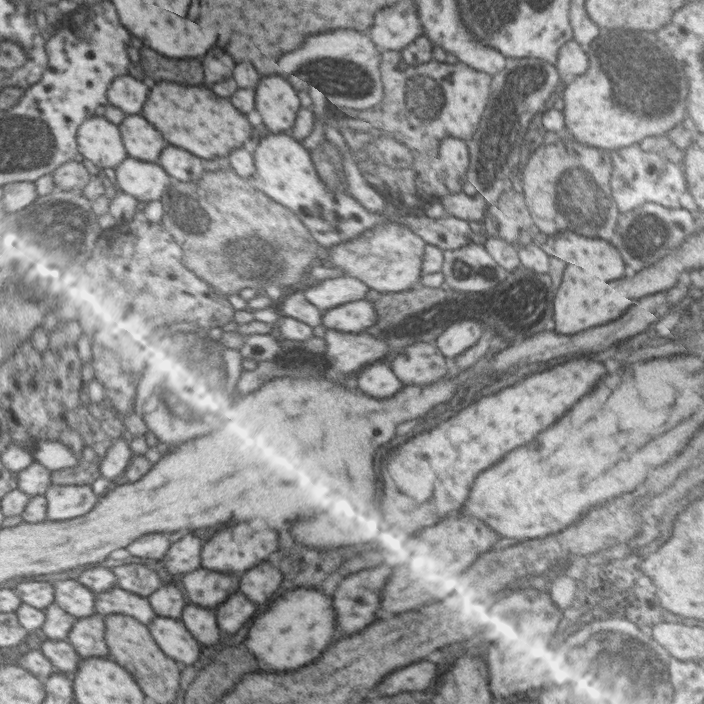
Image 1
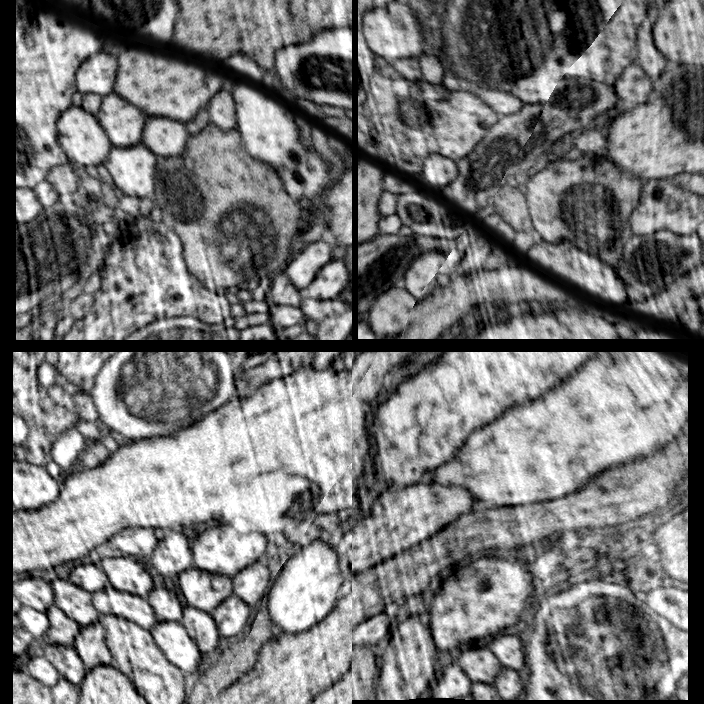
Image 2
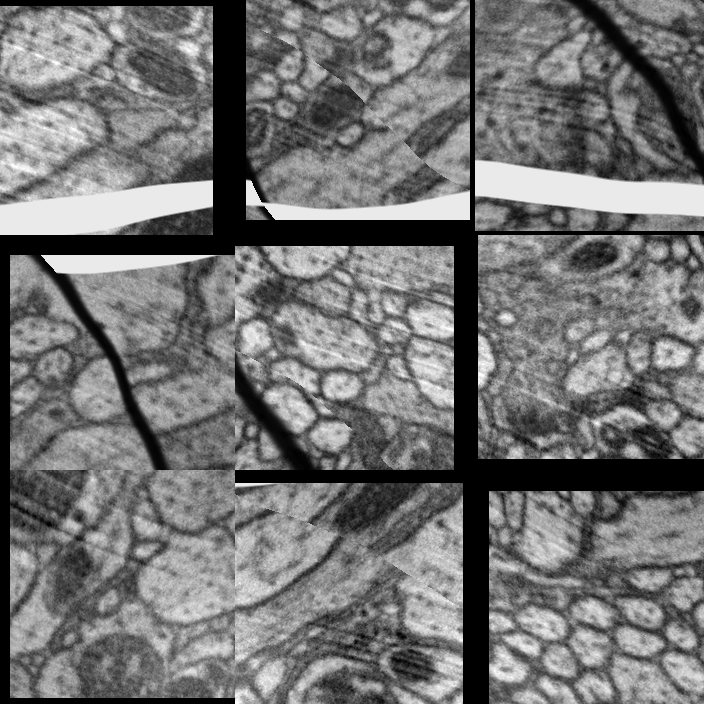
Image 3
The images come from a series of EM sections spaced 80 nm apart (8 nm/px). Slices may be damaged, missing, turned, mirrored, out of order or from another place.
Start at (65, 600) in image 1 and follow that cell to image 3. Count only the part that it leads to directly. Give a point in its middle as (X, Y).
(591, 645)

